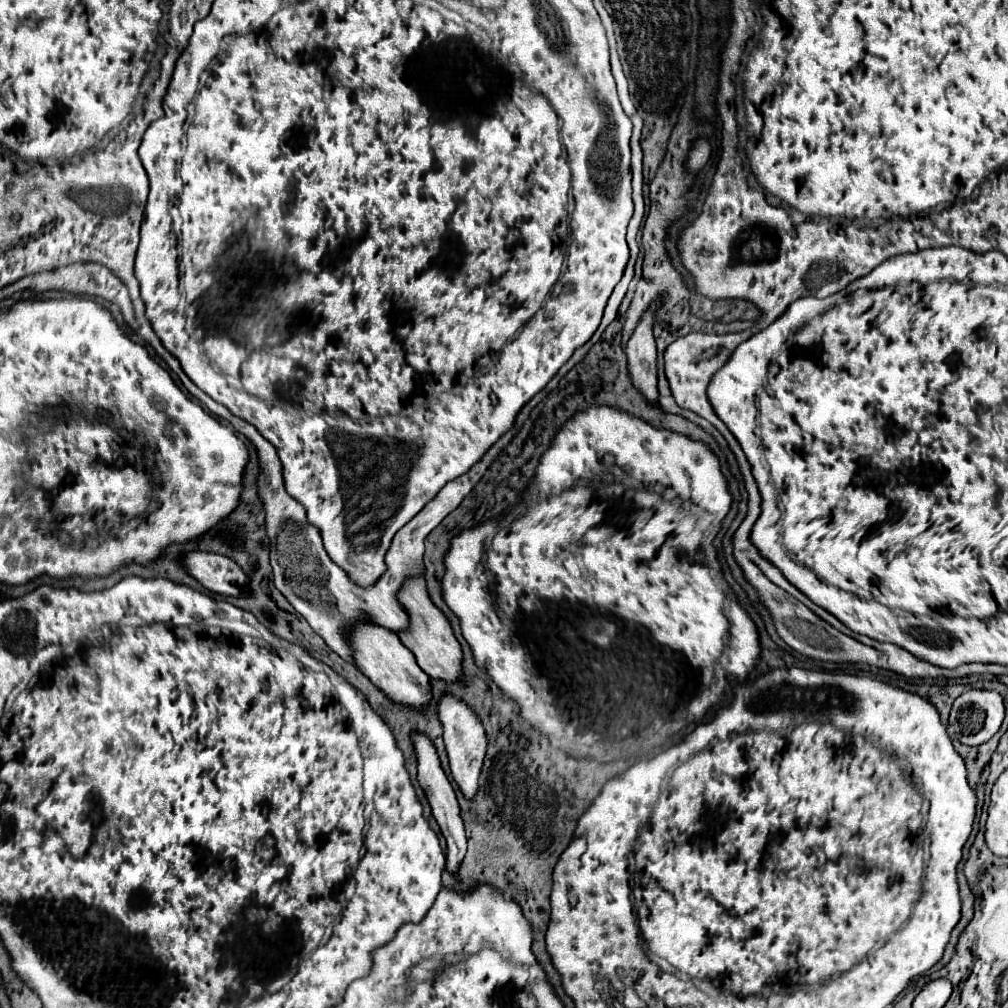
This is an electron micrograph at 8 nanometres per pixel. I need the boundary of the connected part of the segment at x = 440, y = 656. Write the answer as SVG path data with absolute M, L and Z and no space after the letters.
M415 577L413 581L405 581L403 589L401 589L401 603L409 609L409 617L413 621L411 631L405 633L405 637L399 637L401 643L415 655L417 665L431 677L431 679L443 679L447 683L457 683L463 677L463 651L459 641L453 635L453 629L447 621L447 617L433 605L429 593L427 593L427 585L425 585L425 577Z

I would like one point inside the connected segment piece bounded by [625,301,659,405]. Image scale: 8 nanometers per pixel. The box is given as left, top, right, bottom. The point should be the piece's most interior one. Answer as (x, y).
(641, 354)

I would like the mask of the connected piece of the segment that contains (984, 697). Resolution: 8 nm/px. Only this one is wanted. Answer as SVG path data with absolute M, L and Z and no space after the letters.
M971 689L955 699L949 725L961 743L981 745L999 731L1003 717L1005 707L997 691Z

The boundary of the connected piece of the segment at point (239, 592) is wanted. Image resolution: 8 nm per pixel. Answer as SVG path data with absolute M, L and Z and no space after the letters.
M193 551L185 555L185 565L189 573L213 593L225 597L243 597L243 593L249 589L245 571L229 557Z

